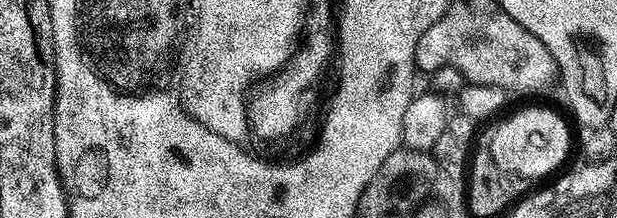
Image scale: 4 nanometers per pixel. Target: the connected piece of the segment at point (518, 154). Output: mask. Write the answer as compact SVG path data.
M521 108L494 130L493 141L487 144L487 148L503 170L511 170L511 174L525 178L551 171L564 158L568 140L565 124L555 113L545 108Z

